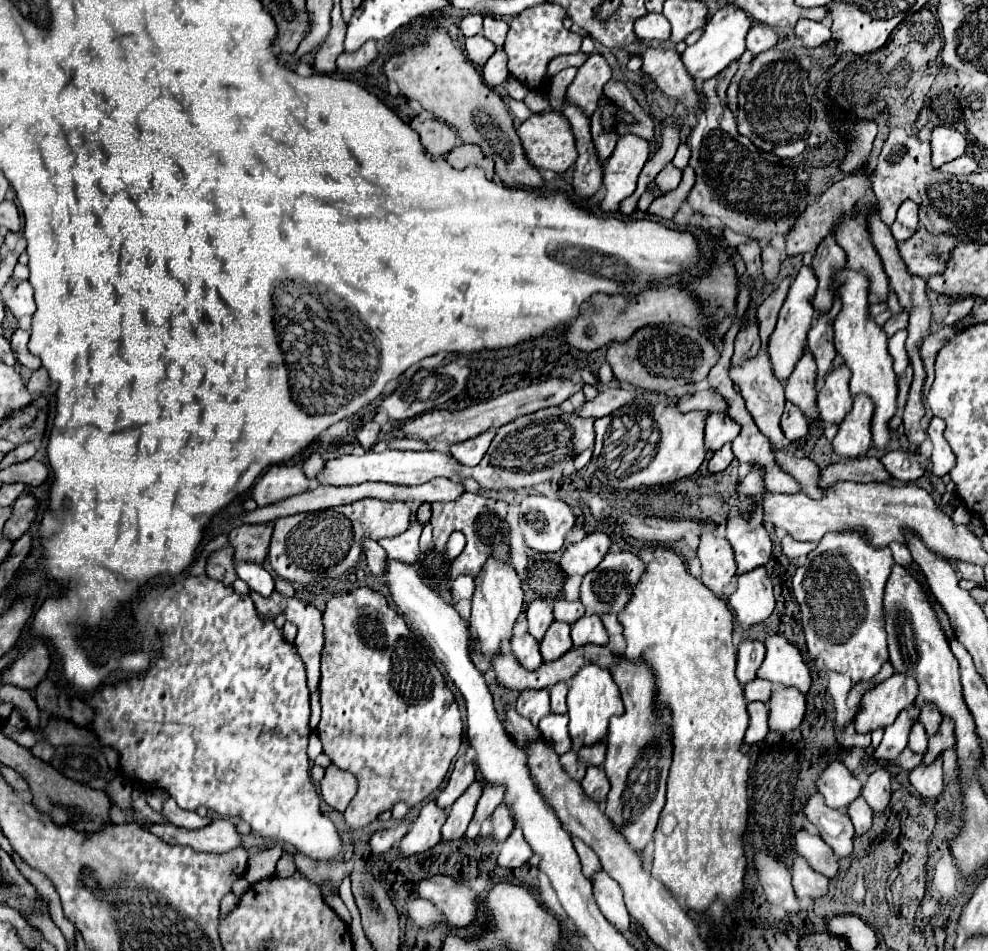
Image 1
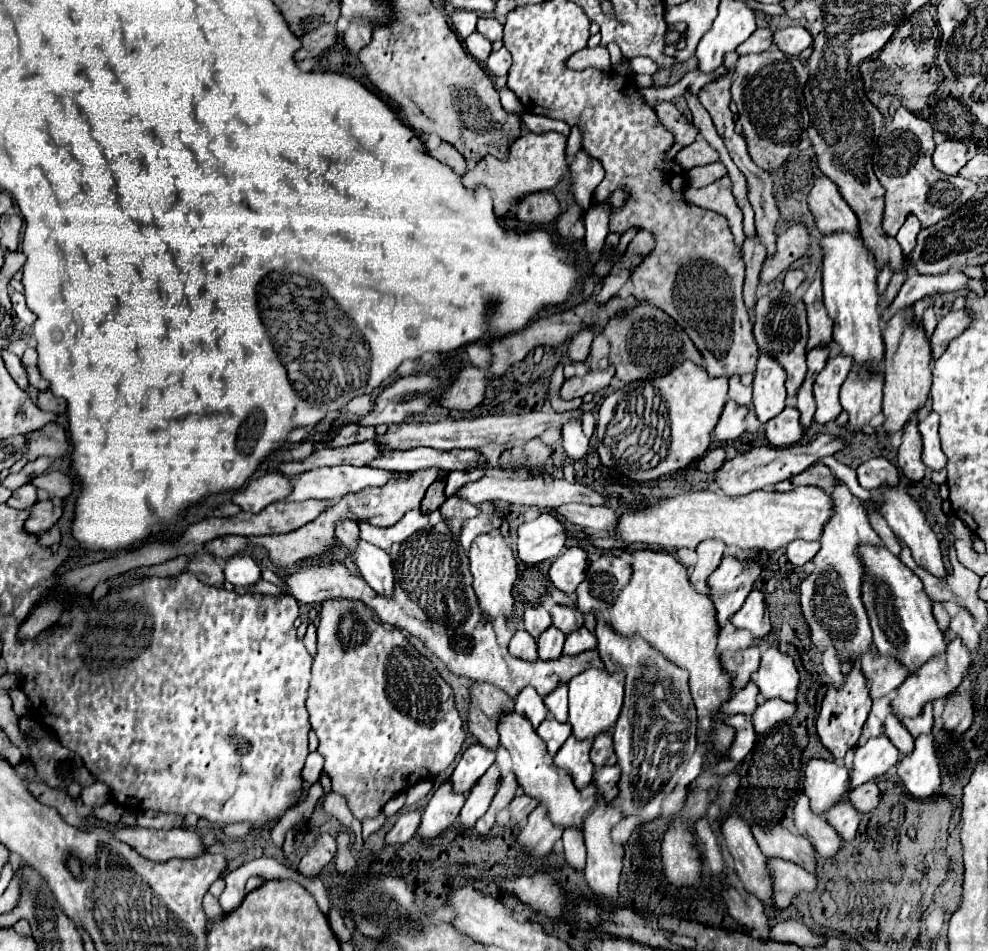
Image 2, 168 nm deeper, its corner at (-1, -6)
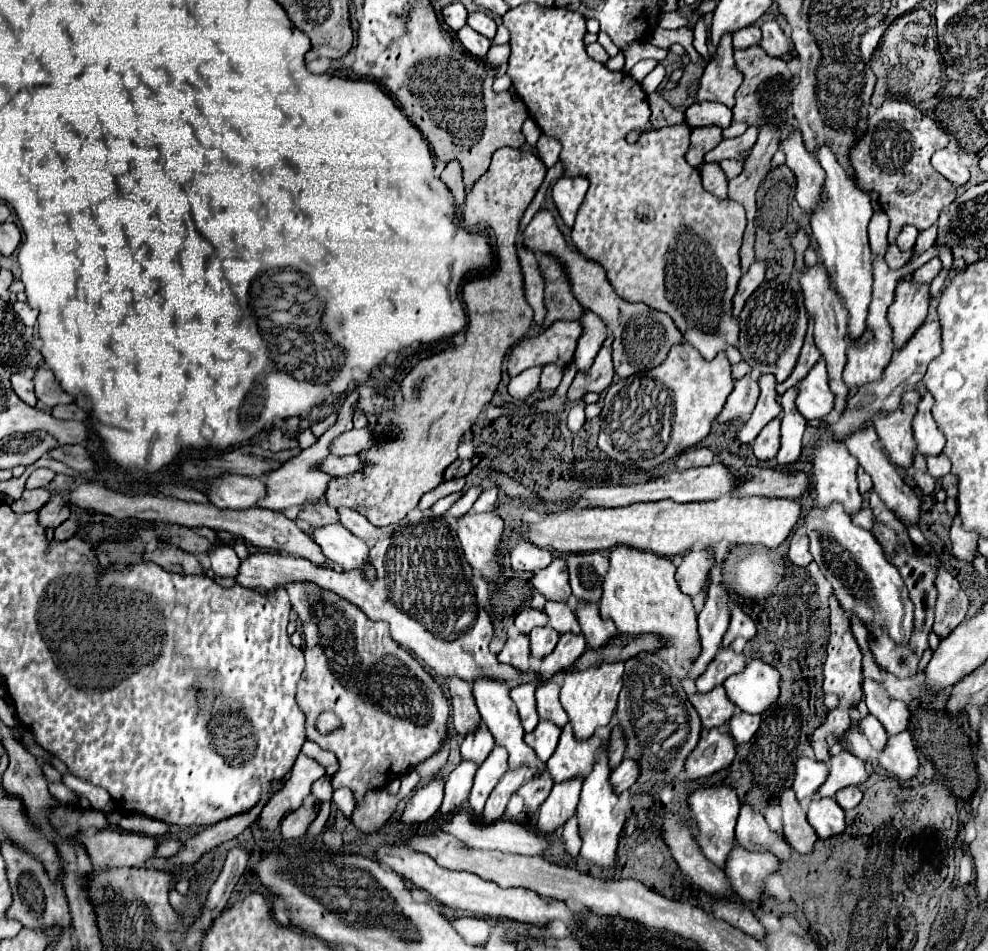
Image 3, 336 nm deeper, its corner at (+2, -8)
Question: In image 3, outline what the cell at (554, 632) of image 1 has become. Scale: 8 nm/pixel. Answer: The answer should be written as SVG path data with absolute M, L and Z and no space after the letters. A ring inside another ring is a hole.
M537 627L529 633L529 641L531 641L531 655L543 659L555 649L559 641L559 633L553 631L551 627Z

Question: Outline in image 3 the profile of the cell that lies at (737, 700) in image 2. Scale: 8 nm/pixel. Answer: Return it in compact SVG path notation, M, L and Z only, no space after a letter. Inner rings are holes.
M715 687L709 693L695 693L689 697L693 707L697 709L703 727L723 727L735 713L735 705L727 699L723 687Z

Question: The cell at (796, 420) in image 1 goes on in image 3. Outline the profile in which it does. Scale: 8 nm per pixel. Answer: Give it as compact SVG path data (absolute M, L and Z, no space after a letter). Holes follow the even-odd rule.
M779 417L769 421L753 441L753 453L761 461L769 461L779 451Z

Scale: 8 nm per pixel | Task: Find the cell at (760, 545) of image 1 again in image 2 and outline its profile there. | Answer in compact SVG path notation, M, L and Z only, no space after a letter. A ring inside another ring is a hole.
M724 557L720 567L710 575L710 597L716 605L720 627L742 607L760 573L762 563L754 557Z

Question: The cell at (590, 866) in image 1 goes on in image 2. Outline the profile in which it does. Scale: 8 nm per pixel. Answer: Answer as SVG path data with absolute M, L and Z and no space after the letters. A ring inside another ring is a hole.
M566 829L562 835L564 841L564 857L568 861L568 865L572 869L576 869L578 873L584 871L586 865L586 847L584 847L584 839L580 835L578 829Z

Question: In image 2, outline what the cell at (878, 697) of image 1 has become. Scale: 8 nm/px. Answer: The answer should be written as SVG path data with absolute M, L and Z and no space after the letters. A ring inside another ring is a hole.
M954 637L952 643L948 643L948 649L946 649L946 655L944 657L934 657L932 661L924 663L916 673L908 675L906 681L898 687L896 695L890 699L890 709L896 717L916 717L920 713L920 709L928 703L928 701L934 701L938 697L944 697L944 695L950 695L956 691L956 687L960 685L962 681L962 673L964 669L972 663L970 659L970 653L968 649L962 645L960 637Z

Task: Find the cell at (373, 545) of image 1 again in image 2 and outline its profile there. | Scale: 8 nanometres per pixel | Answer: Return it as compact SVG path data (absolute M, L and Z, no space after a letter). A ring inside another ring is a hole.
M340 521L336 525L336 537L348 547L356 549L356 541L360 541L360 529L356 521Z

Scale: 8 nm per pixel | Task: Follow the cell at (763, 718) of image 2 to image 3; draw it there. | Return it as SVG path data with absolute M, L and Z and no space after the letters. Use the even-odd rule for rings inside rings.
M735 711L735 715L727 723L727 733L733 737L735 743L747 743L759 729L759 723L761 723L759 715Z

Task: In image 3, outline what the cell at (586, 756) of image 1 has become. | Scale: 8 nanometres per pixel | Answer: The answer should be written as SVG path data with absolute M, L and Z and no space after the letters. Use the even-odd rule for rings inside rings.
M615 727L609 737L609 765L611 765L611 769L615 769L621 763L623 753L625 753L625 735L623 735L621 727Z

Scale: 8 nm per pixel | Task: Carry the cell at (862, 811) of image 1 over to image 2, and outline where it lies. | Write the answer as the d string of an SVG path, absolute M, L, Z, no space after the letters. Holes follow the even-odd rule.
M842 801L842 803L834 805L824 817L842 835L844 841L850 841L856 837L856 831L860 825L860 811L856 807L852 807L850 801Z

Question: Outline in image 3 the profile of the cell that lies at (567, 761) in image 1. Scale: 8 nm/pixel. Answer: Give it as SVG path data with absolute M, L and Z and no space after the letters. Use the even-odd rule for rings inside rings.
M569 723L563 727L559 745L555 749L555 753L551 755L551 759L547 761L547 769L553 777L555 783L561 783L565 779L571 779L575 775L589 775L591 767L593 767L593 759L597 749L601 747L601 739L597 735L579 741L573 735L573 729L569 727Z

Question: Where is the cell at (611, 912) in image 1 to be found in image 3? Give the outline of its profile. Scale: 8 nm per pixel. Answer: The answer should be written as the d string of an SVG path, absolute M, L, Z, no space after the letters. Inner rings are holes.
M603 745L601 751L597 753L597 757L595 757L593 771L583 781L583 789L581 789L581 797L579 797L579 805L577 805L579 835L583 839L581 857L587 859L587 861L597 863L599 867L609 867L609 865L615 863L619 833L621 833L623 823L625 823L625 817L621 813L617 813L619 797L613 793L613 787L611 787L611 781L609 781L611 767L609 767L607 757L609 757L607 755L607 745Z

